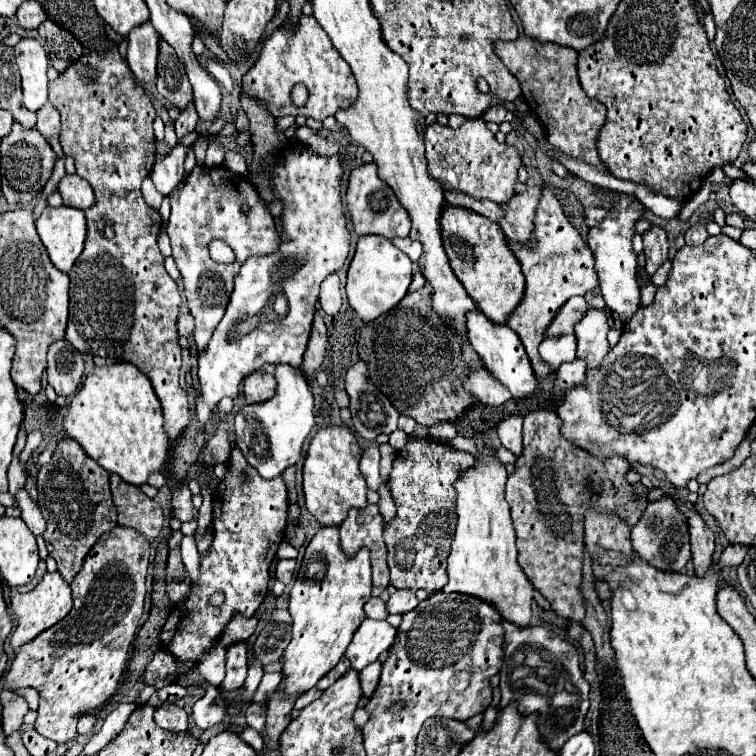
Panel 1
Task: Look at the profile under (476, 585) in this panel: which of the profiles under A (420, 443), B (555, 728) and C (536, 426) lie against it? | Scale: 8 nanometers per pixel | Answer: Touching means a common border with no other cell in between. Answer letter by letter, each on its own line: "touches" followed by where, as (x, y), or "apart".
A: touches (454, 522)
B: touches (515, 624)
C: touches (515, 536)

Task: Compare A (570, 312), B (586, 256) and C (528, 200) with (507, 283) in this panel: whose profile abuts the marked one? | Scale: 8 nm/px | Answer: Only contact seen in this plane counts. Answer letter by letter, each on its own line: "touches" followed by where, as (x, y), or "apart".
A: apart
B: touches (523, 276)
C: touches (502, 231)

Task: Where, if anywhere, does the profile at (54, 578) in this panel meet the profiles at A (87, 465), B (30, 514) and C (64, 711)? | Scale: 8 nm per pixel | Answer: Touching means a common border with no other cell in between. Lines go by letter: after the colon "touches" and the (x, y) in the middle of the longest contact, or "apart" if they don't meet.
A: touches (63, 577)
B: apart
C: touches (52, 624)

